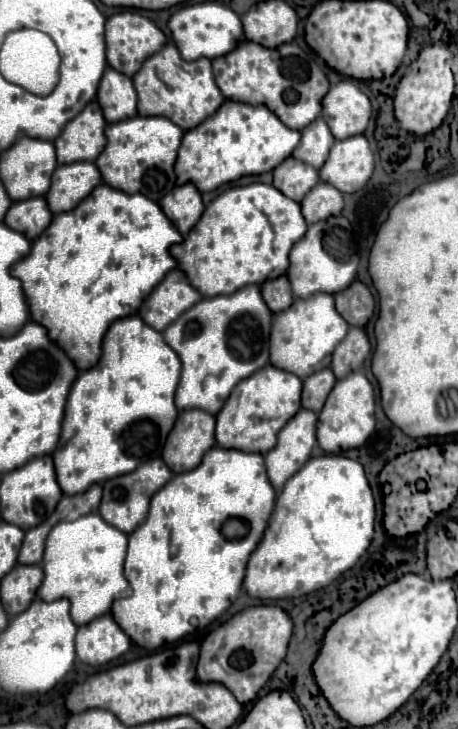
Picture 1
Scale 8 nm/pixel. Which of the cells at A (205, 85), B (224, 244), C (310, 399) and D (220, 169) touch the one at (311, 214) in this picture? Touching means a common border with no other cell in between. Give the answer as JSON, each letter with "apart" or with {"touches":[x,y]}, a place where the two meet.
{"A":"apart","B":{"touches":[302,215]},"C":"apart","D":"apart"}

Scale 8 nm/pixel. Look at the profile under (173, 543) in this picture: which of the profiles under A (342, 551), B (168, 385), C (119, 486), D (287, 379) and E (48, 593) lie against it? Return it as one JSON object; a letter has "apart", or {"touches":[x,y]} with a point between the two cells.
{"A":{"touches":[259,542]},"B":"apart","C":{"touches":[149,506]},"D":{"touches":[239,449]},"E":{"touches":[124,563]}}

